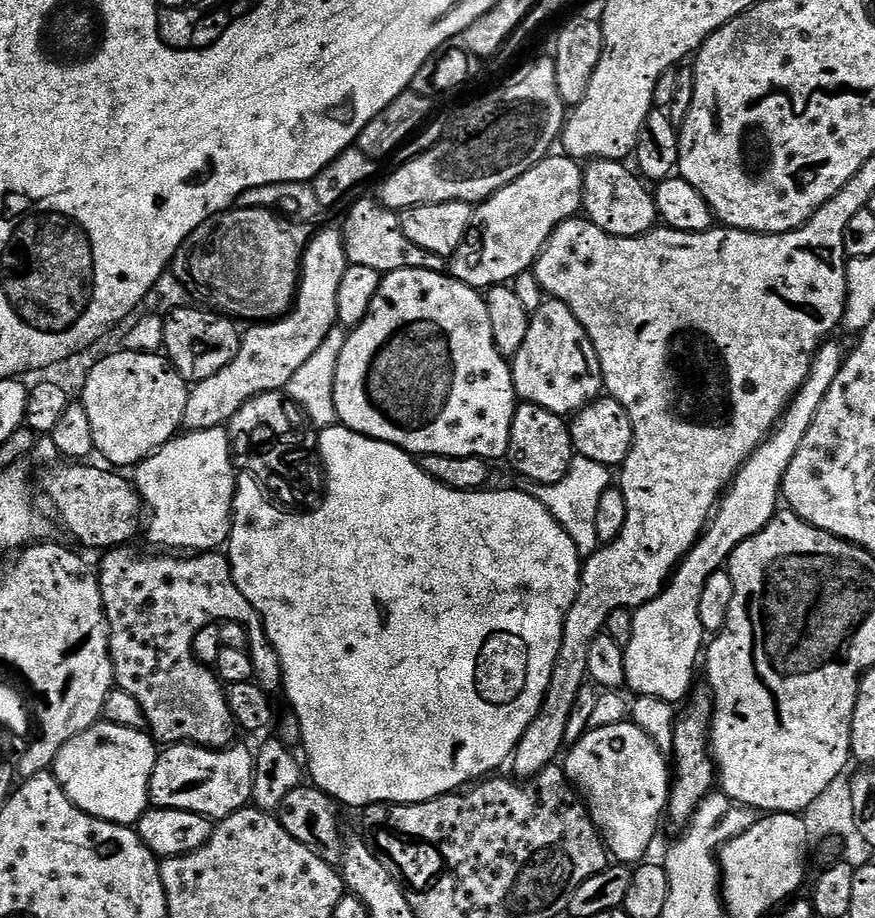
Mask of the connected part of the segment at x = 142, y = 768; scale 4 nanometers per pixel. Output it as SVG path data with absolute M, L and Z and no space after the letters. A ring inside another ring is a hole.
M101 722L70 738L58 750L51 771L83 812L112 824L132 826L150 807L148 787L157 755L157 741L147 731Z

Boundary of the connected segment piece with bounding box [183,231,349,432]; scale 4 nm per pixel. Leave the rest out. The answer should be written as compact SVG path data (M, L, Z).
M339 231L320 232L317 236L315 233L309 239L308 246L304 249L302 271L294 307L287 314L271 322L260 322L249 327L252 329L243 333L240 349L236 357L230 362L230 366L218 370L218 374L214 374L214 378L206 378L189 387L183 423L183 427L187 431L197 432L198 430L210 430L227 425L232 416L246 402L250 402L256 396L261 396L267 392L287 389L290 378L294 378L296 371L306 363L306 358L310 358L310 354L314 354L314 350L318 350L318 346L322 346L326 334L330 334L330 330L337 327L338 286L342 286L342 274L347 270L348 265L349 262L344 249L344 237Z

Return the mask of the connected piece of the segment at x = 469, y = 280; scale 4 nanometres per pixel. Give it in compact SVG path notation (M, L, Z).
M567 154L556 155L545 156L533 168L526 170L526 174L475 205L470 230L466 238L462 238L462 246L458 246L456 253L450 257L450 274L455 280L477 290L497 288L500 284L516 281L518 274L529 271L535 265L552 231L581 211L584 203L584 168Z

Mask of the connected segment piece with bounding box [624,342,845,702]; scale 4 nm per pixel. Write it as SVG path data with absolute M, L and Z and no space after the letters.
M825 342L816 351L810 374L805 378L803 386L796 391L796 397L788 405L787 412L780 417L780 423L769 432L767 440L732 477L732 483L721 496L718 507L708 521L708 527L700 535L700 540L688 551L684 561L673 572L672 579L668 581L664 591L655 596L649 604L635 609L632 617L632 637L630 642L624 645L624 683L627 691L632 691L632 694L677 702L676 700L680 699L683 701L693 691L692 675L695 674L696 668L698 672L698 661L701 659L702 645L706 640L704 627L698 618L698 598L702 594L702 586L706 586L706 578L710 578L710 574L721 571L725 567L737 546L750 537L757 536L776 515L782 500L782 485L788 463L794 458L798 446L802 446L802 438L806 438L806 430L810 430L810 422L814 422L814 414L818 414L818 406L822 406L822 398L826 398L826 390L830 390L834 378L838 378L838 370L844 362L845 353L840 352L839 346L832 343Z

